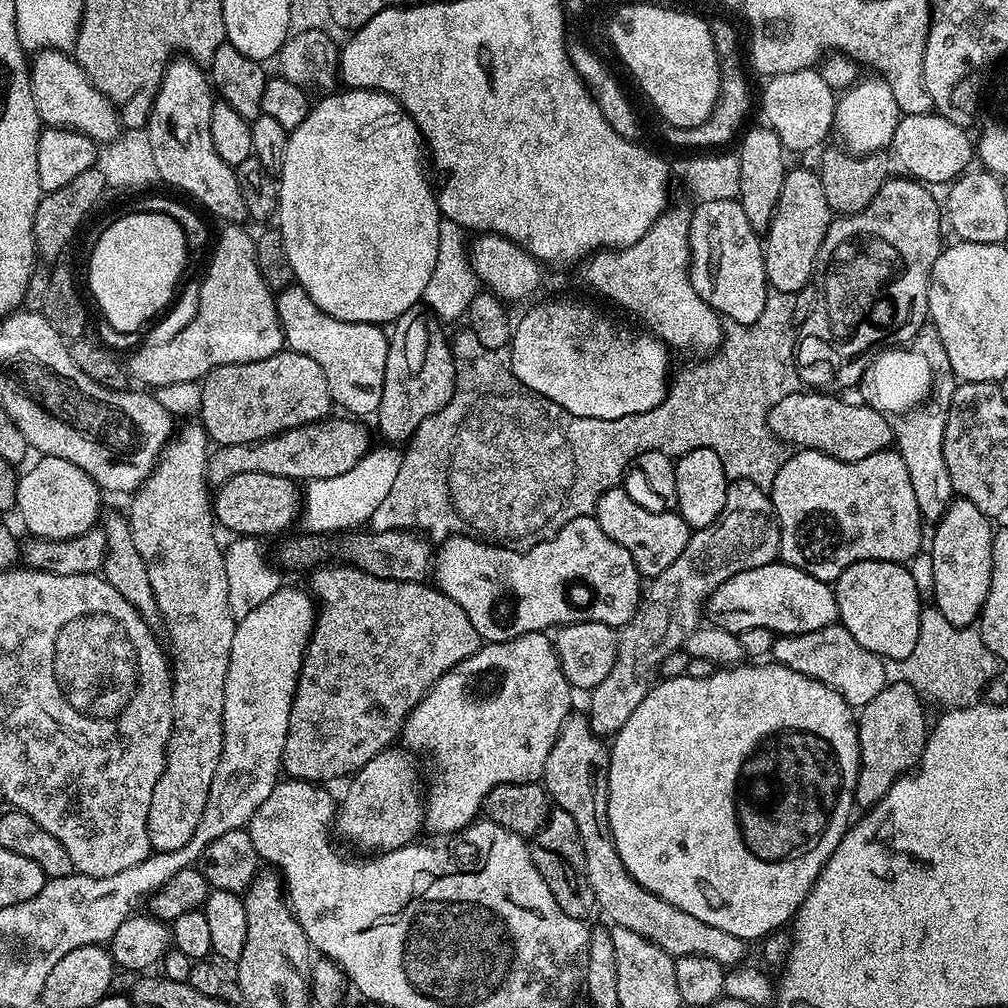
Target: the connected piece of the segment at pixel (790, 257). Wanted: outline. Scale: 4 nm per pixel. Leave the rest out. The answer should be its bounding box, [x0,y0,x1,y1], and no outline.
[763,168,833,294]

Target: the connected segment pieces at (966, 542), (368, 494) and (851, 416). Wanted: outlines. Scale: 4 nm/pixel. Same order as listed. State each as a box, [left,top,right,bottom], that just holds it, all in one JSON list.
[[930,499,994,628],[302,447,401,534],[768,390,893,464]]

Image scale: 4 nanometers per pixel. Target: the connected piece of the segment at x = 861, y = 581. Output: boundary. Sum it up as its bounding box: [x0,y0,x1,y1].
[834,560,922,660]

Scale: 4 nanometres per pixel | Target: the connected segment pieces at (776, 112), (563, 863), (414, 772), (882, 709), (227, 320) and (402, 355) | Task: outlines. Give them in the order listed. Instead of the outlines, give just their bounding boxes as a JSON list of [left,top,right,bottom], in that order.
[[764,67,837,153],[530,807,596,920],[334,746,424,852],[854,682,930,809],[126,226,285,390],[374,306,457,446]]

